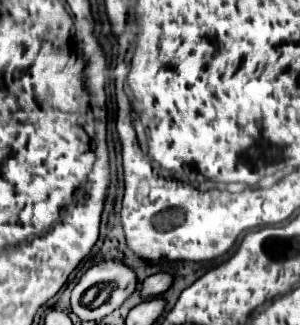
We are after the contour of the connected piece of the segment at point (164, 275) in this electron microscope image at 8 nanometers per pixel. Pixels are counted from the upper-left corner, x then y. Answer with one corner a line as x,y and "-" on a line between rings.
158,272
158,274
152,274
148,276
142,284
140,284
140,292
144,298
154,298
154,296
160,296
164,294
174,282
174,276
168,274
168,272

